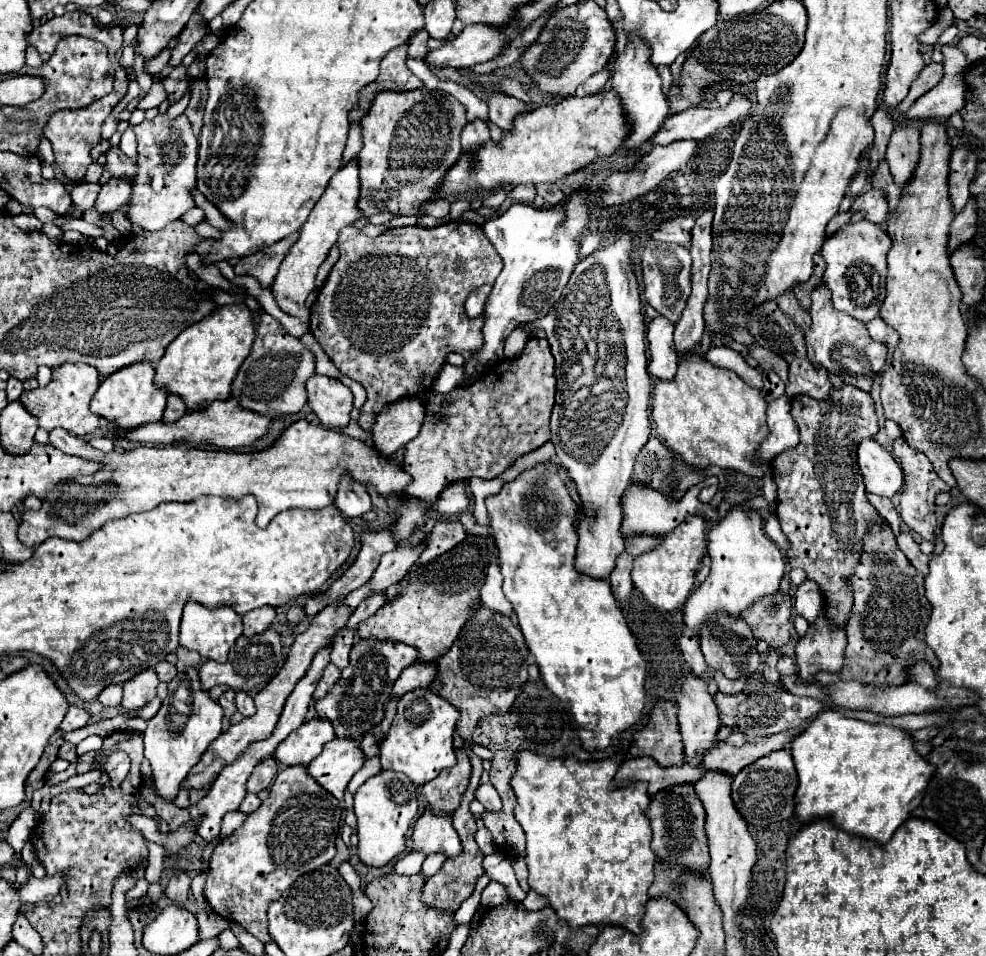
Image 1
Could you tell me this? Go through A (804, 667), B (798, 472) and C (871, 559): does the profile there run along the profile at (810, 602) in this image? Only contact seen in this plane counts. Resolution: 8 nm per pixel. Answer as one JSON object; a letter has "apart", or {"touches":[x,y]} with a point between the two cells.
{"A":{"touches":[817,617]},"B":{"touches":[820,590]},"C":"apart"}

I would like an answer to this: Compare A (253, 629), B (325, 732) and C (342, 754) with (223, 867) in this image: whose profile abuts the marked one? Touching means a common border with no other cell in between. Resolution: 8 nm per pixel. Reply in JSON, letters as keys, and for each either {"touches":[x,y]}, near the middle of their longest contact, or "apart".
{"A":"apart","B":{"touches":[296,764]},"C":{"touches":[320,786]}}

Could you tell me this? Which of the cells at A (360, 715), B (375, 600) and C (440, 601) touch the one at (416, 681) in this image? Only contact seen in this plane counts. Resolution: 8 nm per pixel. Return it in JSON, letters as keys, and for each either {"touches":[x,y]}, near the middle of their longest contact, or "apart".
{"A":{"touches":[399,676]},"B":"apart","C":{"touches":[425,663]}}

